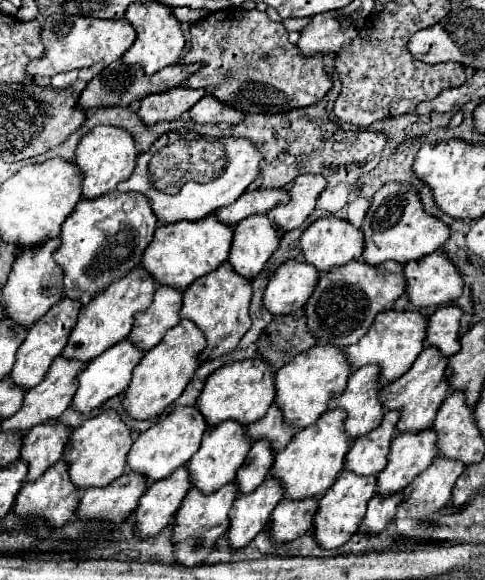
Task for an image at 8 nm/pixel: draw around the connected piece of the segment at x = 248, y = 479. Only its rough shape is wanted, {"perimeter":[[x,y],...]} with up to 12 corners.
{"perimeter":[[251,445],[237,469],[239,493],[253,493],[273,465],[269,445]]}

